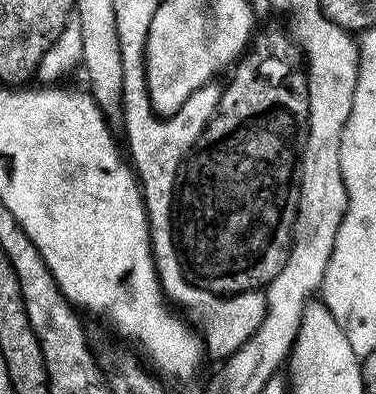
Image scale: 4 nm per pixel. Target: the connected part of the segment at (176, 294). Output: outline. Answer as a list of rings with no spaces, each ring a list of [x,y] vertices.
[[[163,221],[152,228],[151,240],[153,242],[153,258],[156,271],[161,281],[165,296],[176,306],[186,309],[184,312],[196,323],[199,322],[204,352],[216,354],[226,358],[235,348],[240,347],[258,329],[266,314],[266,299],[262,290],[245,290],[235,294],[217,294],[205,286],[194,283],[181,265],[181,253],[172,226]]]

